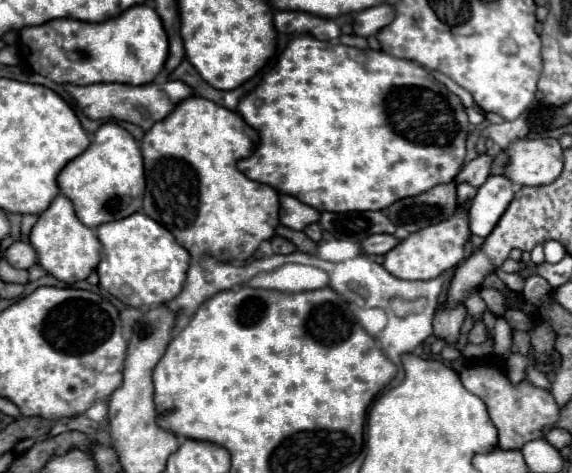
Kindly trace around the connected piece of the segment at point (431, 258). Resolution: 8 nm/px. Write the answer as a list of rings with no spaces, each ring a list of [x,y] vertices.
[[[457,208],[457,212],[439,224],[427,226],[423,230],[417,230],[409,234],[405,240],[401,240],[393,250],[385,254],[385,270],[391,272],[395,278],[401,280],[431,280],[439,274],[447,272],[449,268],[457,266],[463,260],[463,246],[469,240],[469,218],[463,208]]]

